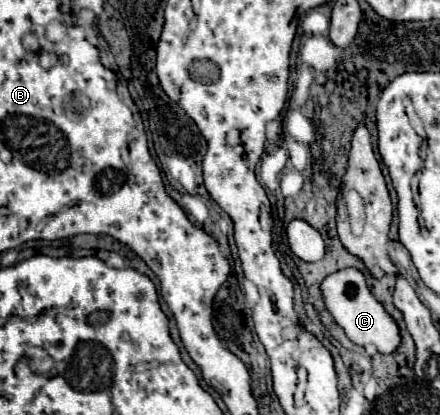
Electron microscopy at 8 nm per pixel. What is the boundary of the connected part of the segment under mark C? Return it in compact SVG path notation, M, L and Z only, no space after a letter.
M342 269L328 275L320 283L320 293L326 309L334 321L344 329L346 337L356 345L374 343L380 353L392 353L400 345L400 333L394 319L384 311L384 307L374 299L372 291L366 285L364 275L358 269Z

